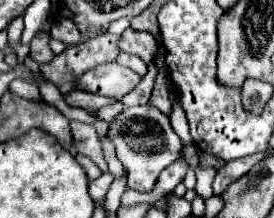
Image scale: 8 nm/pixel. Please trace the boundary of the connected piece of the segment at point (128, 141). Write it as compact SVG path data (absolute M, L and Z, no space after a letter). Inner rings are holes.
M135 106L135 108L125 108L109 128L109 138L117 148L117 158L121 164L129 170L129 184L133 190L139 192L149 192L159 174L173 164L175 160L183 158L183 140L175 134L171 128L169 116L165 116L161 110L153 106Z

